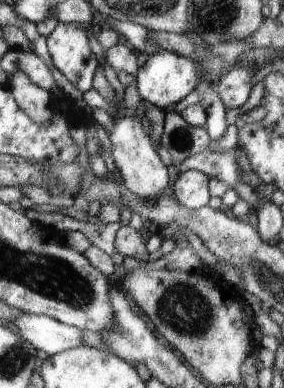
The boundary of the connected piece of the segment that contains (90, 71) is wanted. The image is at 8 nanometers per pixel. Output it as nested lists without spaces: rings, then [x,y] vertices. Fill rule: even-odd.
[[[59,24],[45,39],[55,67],[81,92],[90,90],[99,68],[86,29]]]

